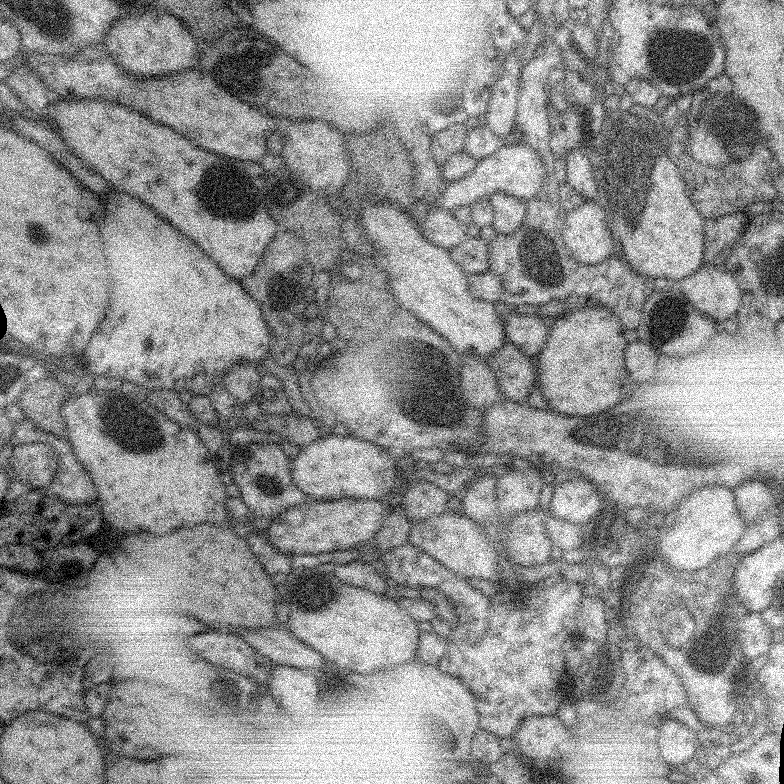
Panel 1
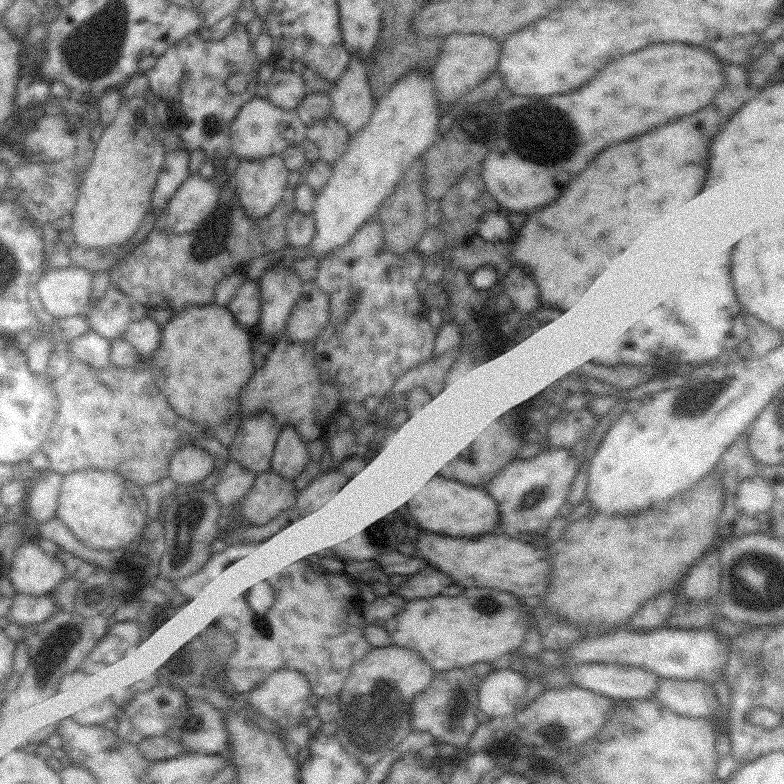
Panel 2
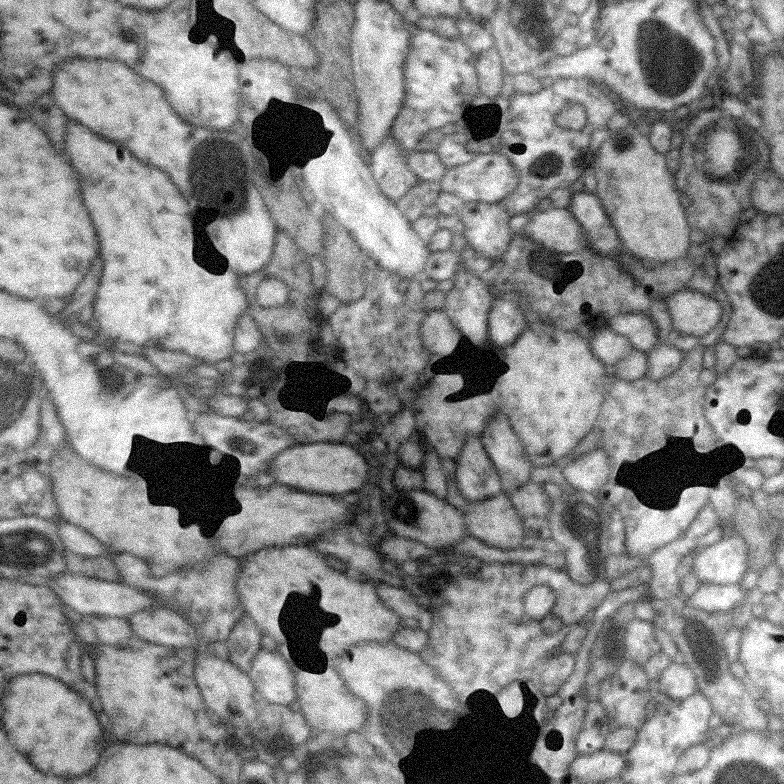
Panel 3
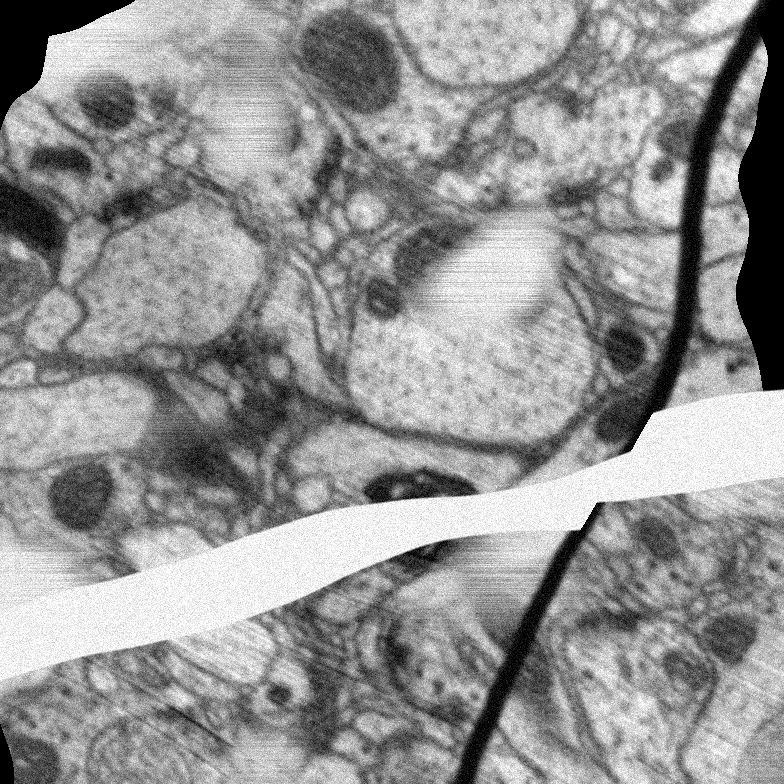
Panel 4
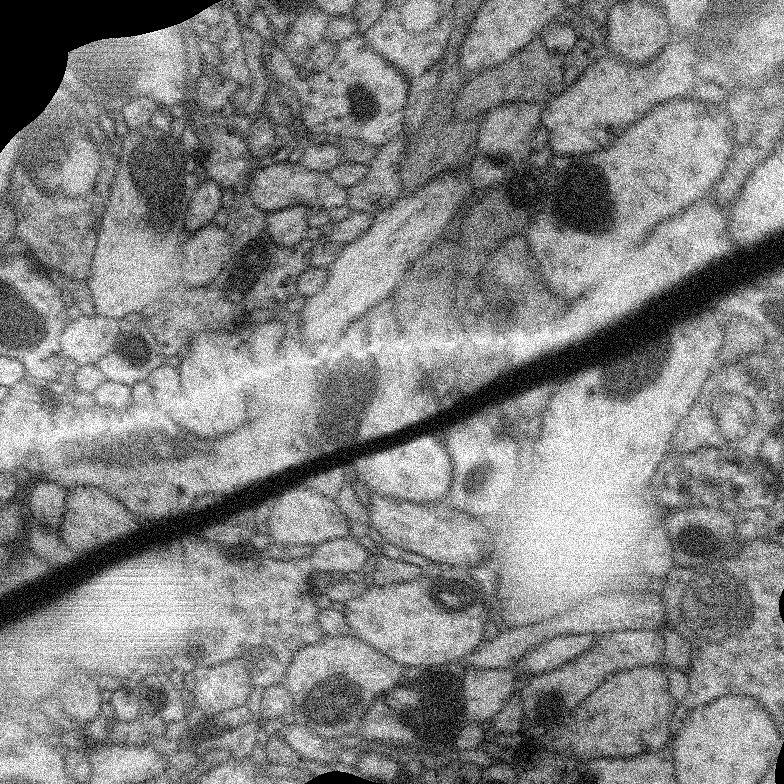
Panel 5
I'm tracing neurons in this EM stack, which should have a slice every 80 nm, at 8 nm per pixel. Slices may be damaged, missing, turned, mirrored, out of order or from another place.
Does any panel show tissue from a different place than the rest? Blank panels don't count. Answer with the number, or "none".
4

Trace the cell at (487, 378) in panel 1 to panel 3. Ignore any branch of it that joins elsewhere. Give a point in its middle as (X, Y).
(438, 333)

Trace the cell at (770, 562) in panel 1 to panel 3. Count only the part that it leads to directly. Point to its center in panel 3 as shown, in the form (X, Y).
(726, 562)

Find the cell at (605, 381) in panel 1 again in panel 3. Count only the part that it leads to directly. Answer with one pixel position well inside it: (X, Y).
(551, 386)

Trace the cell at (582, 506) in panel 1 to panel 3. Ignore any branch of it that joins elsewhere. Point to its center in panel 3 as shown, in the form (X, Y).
(591, 472)

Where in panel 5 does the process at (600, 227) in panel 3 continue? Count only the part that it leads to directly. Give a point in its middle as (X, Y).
(205, 202)

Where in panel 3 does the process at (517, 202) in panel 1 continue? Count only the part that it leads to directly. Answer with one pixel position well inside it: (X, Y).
(485, 223)

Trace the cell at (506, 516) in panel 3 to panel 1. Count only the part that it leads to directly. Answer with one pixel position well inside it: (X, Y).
(528, 542)

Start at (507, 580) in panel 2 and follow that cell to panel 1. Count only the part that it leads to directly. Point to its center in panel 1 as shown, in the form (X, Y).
(333, 526)

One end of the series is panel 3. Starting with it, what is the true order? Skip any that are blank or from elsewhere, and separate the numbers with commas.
3, 2, 5, 1

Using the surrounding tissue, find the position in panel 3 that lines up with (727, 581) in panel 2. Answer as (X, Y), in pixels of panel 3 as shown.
(59, 549)

